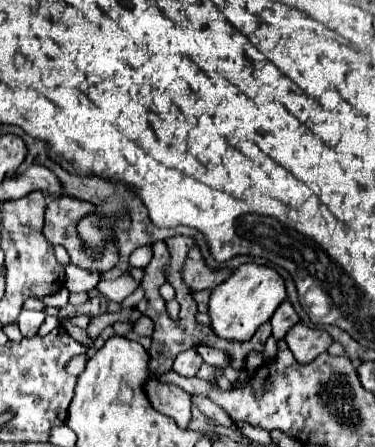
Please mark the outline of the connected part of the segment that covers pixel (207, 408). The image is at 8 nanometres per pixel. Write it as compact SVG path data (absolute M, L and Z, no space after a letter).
M196 395L196 397L192 397L192 399L194 399L194 405L198 405L198 409L200 409L206 417L210 417L212 421L216 421L216 423L222 425L222 427L228 427L228 429L232 429L232 431L240 431L240 429L234 425L234 421L230 419L230 415L228 415L222 407L214 405L210 399L206 399L206 397L202 397L202 395Z

